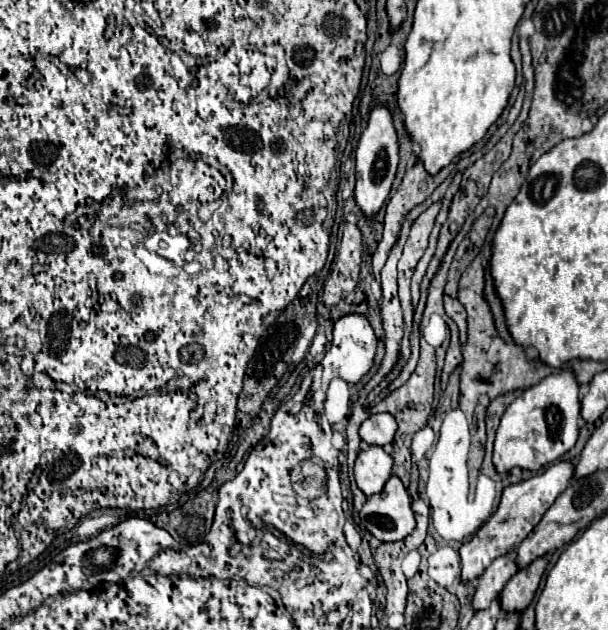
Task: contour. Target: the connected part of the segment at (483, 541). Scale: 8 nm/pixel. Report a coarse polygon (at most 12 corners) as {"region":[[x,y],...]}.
{"region":[[574,461],[504,487],[460,547],[462,579],[520,545],[574,479]]}

